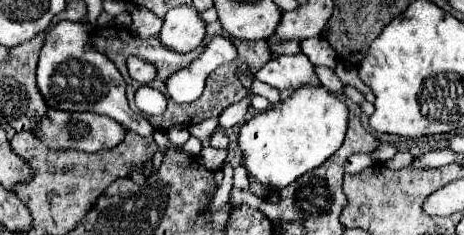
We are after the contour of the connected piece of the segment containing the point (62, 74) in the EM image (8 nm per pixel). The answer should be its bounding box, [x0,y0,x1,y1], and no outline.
[36,22,154,136]

